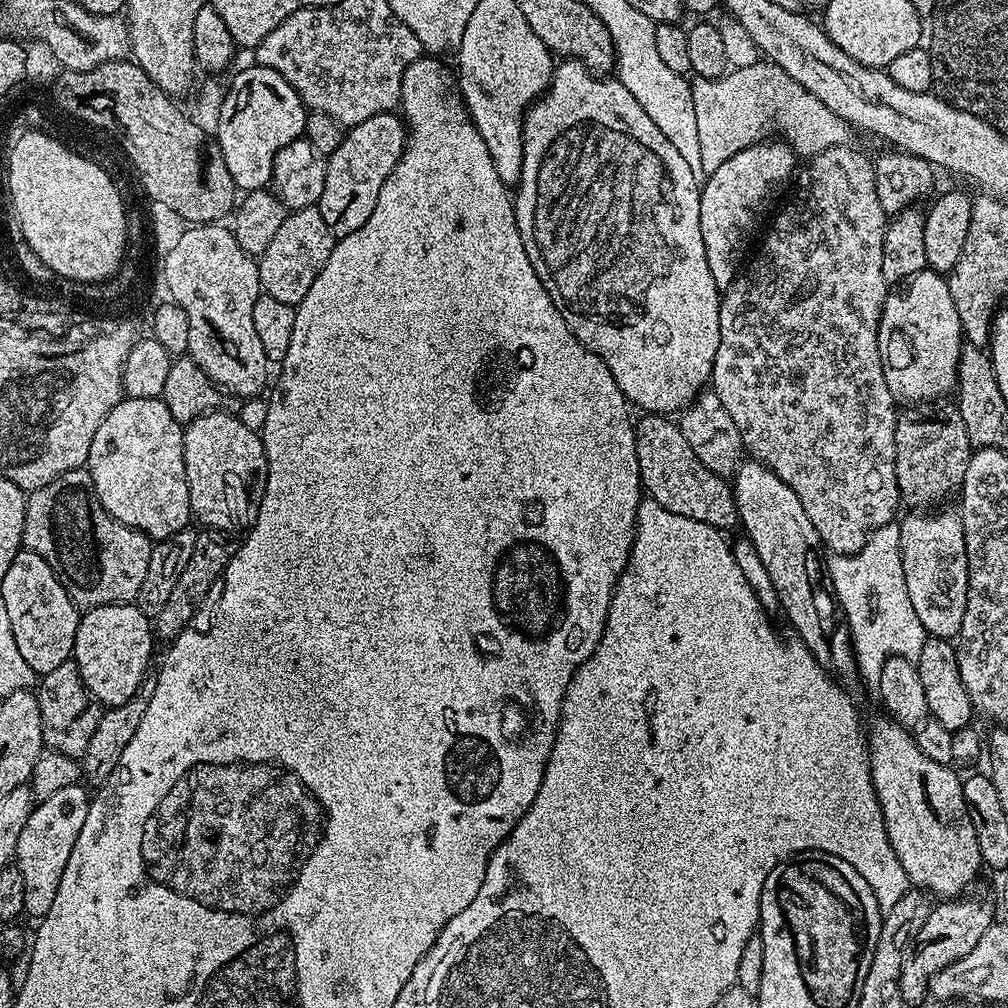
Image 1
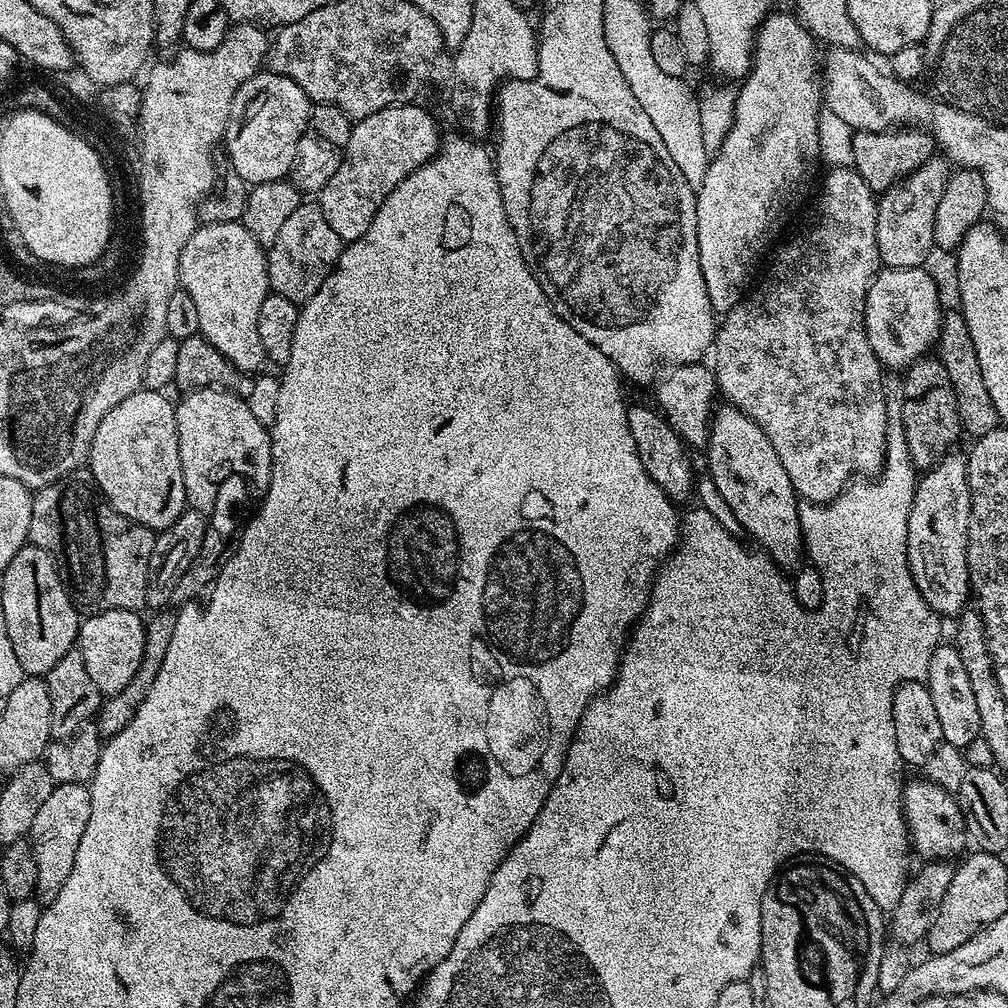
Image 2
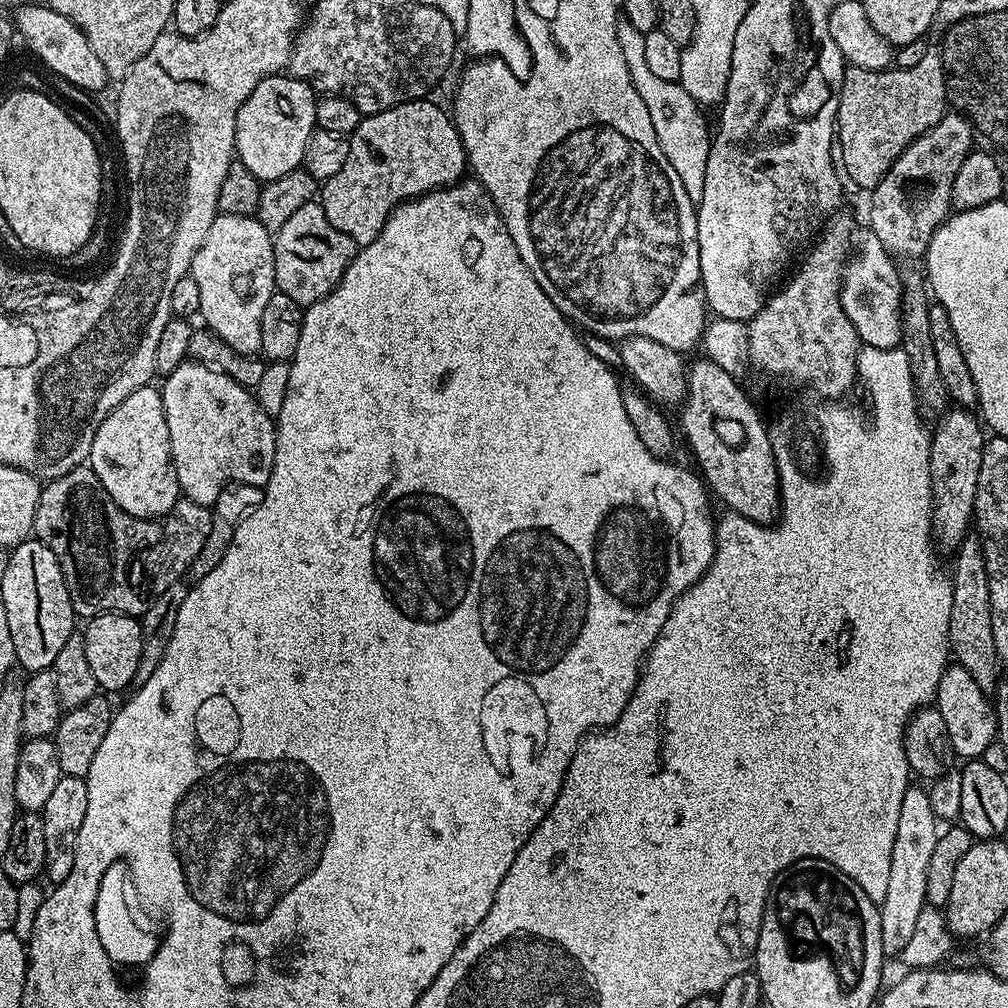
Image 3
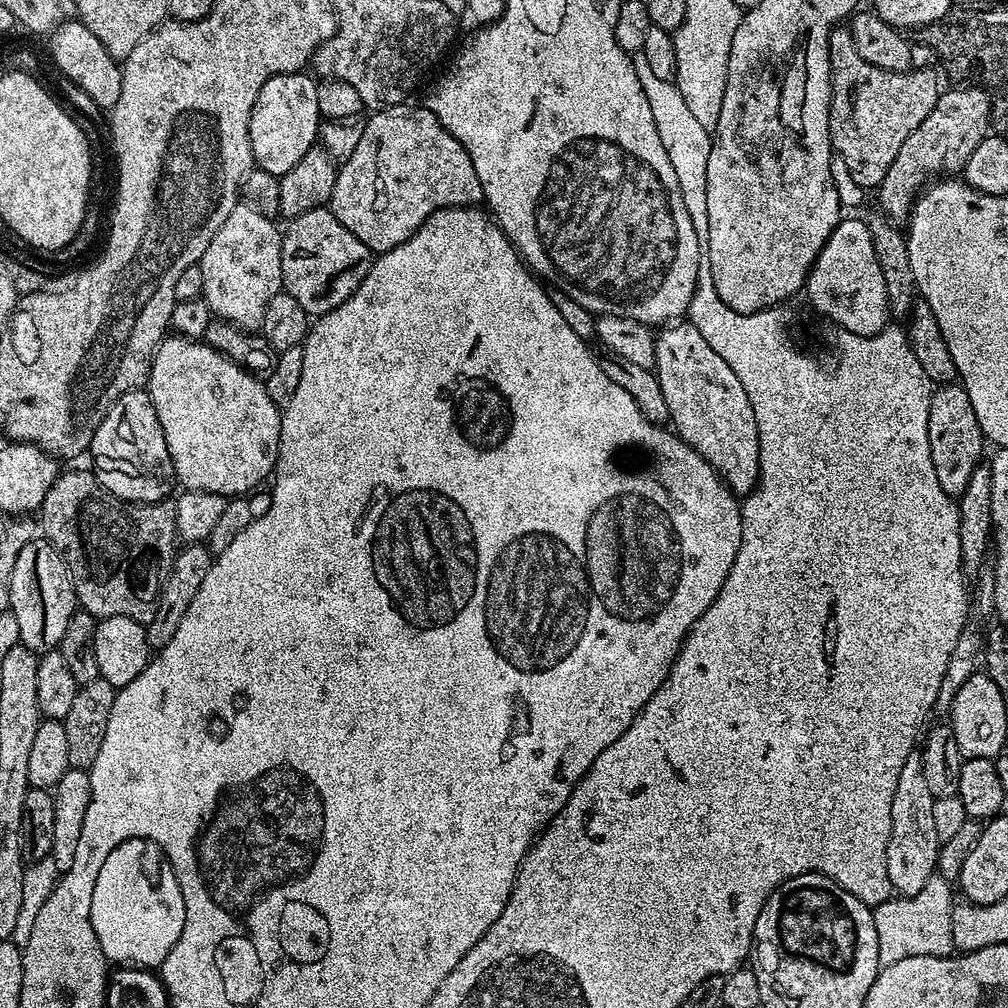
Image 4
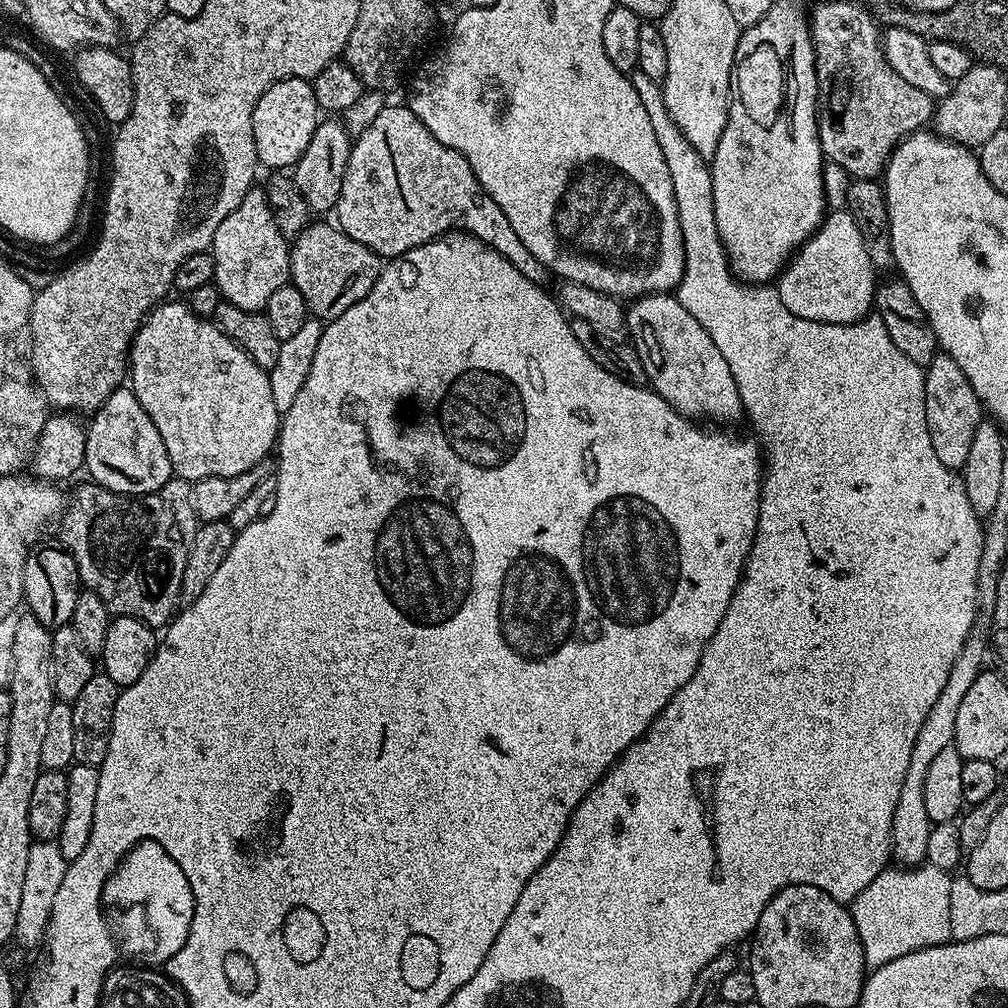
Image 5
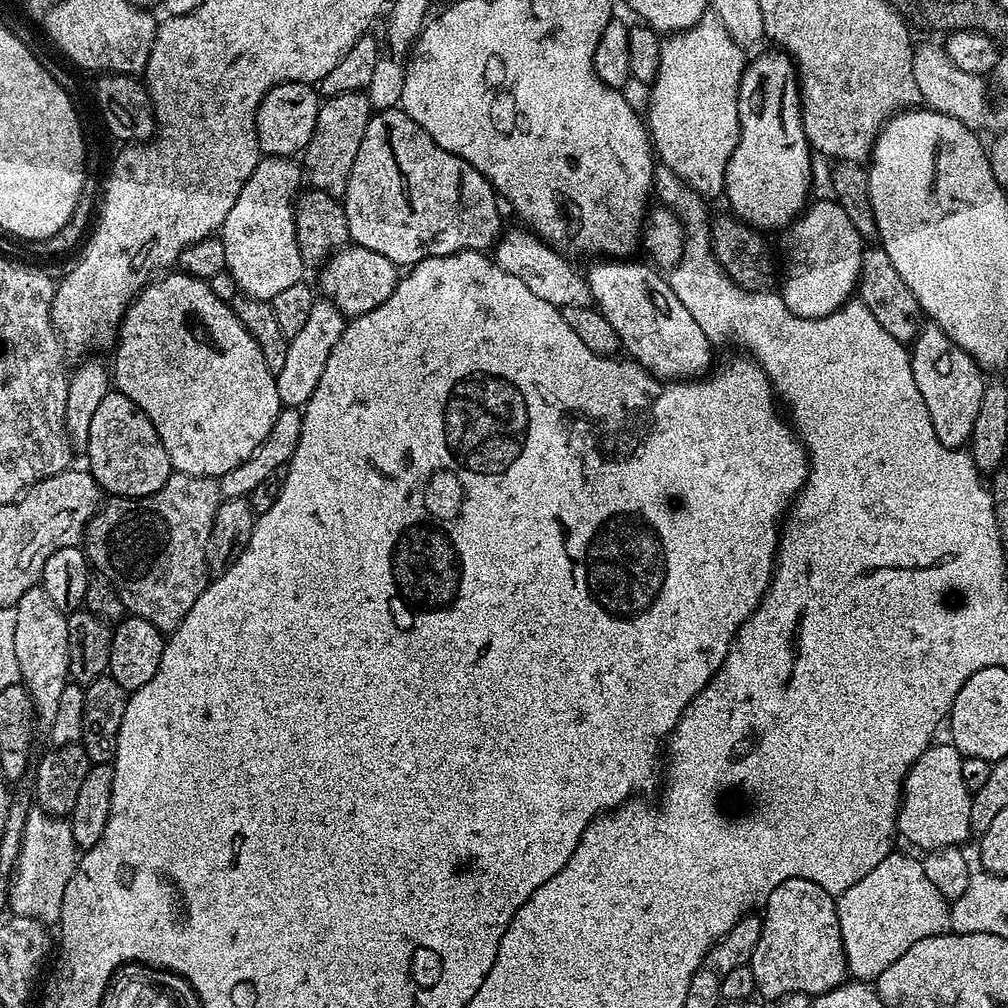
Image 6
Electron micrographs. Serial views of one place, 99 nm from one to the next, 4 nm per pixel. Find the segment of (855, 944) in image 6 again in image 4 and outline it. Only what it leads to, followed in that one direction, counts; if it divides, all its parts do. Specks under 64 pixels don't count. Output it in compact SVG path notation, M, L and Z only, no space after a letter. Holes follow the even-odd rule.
M935 874L918 894L890 898L875 905L872 917L874 930L878 930L878 958L881 965L902 962L902 958L951 956L957 951L951 922L954 907L952 888L953 885L943 876Z

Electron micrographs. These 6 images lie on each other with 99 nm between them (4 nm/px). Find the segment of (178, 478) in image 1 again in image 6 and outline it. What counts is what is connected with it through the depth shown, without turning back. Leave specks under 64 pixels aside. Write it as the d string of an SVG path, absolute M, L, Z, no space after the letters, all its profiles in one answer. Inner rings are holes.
M109 390L102 398L94 419L90 421L90 438L86 449L87 471L100 483L101 489L112 496L149 496L167 482L174 469L166 454L166 446L158 438L150 418L130 398Z

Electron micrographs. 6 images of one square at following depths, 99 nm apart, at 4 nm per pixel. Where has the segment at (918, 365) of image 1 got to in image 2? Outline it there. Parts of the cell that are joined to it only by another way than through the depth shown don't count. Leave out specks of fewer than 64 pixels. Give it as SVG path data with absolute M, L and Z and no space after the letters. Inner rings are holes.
M881 267L866 294L864 325L870 346L885 369L907 370L915 360L927 357L940 338L940 292L927 267Z

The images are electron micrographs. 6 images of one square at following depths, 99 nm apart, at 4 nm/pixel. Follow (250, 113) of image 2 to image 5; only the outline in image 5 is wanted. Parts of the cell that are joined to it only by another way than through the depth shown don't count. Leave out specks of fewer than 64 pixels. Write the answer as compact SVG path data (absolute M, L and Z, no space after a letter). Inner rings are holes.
M290 78L289 80L277 80L276 83L264 91L262 98L258 98L258 106L254 106L254 146L256 147L256 158L261 165L264 164L268 170L288 170L302 158L302 150L310 146L310 138L314 134L318 123L318 109L314 90L307 80Z

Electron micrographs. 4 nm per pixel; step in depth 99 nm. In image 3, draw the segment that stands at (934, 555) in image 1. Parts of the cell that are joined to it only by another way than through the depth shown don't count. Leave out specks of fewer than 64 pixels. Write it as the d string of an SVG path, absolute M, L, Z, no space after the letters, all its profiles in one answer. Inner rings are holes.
M952 406L935 421L936 429L931 429L930 482L932 483L932 535L935 543L949 550L959 548L965 536L969 535L970 525L976 510L976 491L978 490L978 470L982 470L982 454L986 443L985 429L981 421L969 409Z

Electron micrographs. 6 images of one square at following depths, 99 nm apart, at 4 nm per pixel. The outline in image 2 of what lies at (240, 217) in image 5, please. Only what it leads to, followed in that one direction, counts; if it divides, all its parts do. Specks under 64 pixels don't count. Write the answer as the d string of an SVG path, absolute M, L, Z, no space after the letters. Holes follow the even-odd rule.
M218 222L217 224L201 223L197 227L194 235L188 239L186 246L182 246L182 254L178 258L178 274L180 275L178 284L186 294L190 294L190 298L194 300L194 307L198 310L198 326L200 327L199 335L208 339L210 346L214 346L214 350L218 350L218 354L222 354L222 358L226 358L233 364L239 372L256 374L261 371L260 367L265 367L266 361L264 351L262 350L262 342L258 339L258 310L262 306L262 302L270 294L268 286L268 258L265 249L254 238L246 226L242 222Z

